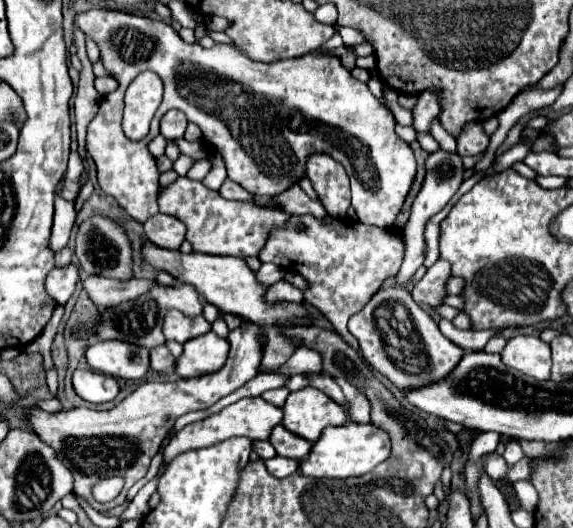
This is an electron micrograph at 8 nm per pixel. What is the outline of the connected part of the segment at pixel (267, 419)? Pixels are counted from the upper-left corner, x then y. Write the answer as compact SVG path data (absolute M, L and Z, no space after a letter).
M241 398L239 402L223 408L219 414L213 414L195 424L187 424L183 430L179 430L165 446L163 464L169 464L169 460L181 452L211 446L211 444L217 444L217 442L223 442L223 440L235 438L235 436L245 436L249 440L267 440L273 426L277 426L281 420L283 420L283 410L265 402L263 398Z

